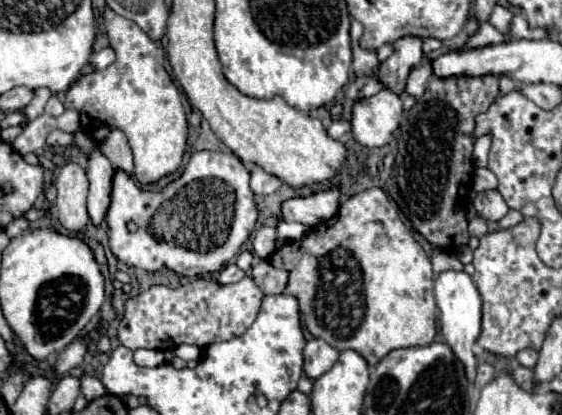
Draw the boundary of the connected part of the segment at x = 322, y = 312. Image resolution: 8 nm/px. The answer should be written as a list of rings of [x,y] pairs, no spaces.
[[[378,187],[350,197],[330,221],[302,241],[288,241],[270,263],[290,273],[284,293],[298,299],[308,331],[338,351],[358,351],[368,365],[400,347],[430,345],[436,337],[430,257]]]

